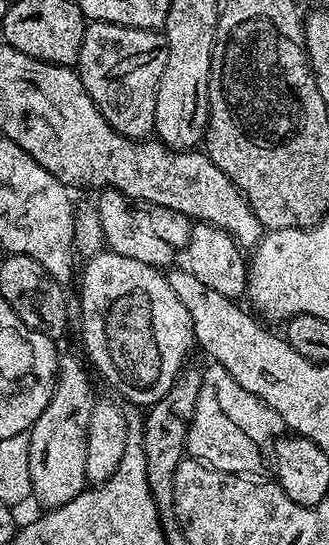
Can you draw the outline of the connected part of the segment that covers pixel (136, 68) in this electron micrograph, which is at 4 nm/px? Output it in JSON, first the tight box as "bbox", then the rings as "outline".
{"bbox":[78,22,168,141],"outline":[[[89,22],[84,29],[82,49],[78,60],[78,74],[86,93],[94,105],[106,117],[108,124],[127,139],[144,141],[155,132],[154,105],[162,73],[166,69],[168,42],[159,30],[147,31],[137,27],[127,27],[117,23]]]}

